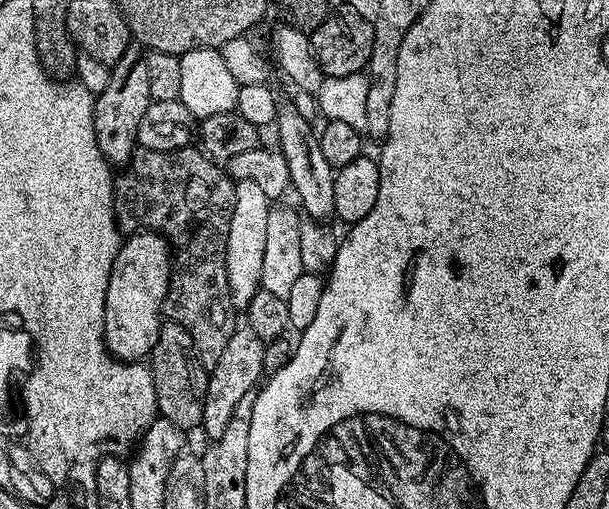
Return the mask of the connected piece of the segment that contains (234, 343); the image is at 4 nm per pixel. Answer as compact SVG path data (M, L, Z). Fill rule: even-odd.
M249 325L235 328L233 337L224 347L224 352L213 362L213 369L208 377L207 385L204 385L204 400L202 403L202 415L200 427L209 436L209 440L215 440L224 433L228 423L234 418L235 409L246 393L253 391L263 378L265 340L263 340Z

